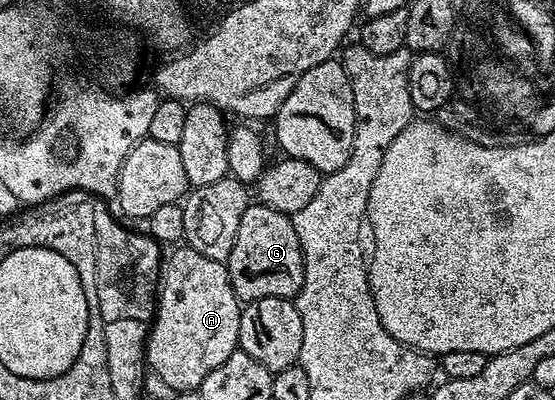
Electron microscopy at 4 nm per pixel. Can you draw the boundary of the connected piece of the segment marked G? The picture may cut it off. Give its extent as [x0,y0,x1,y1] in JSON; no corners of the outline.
[227,203,305,303]

